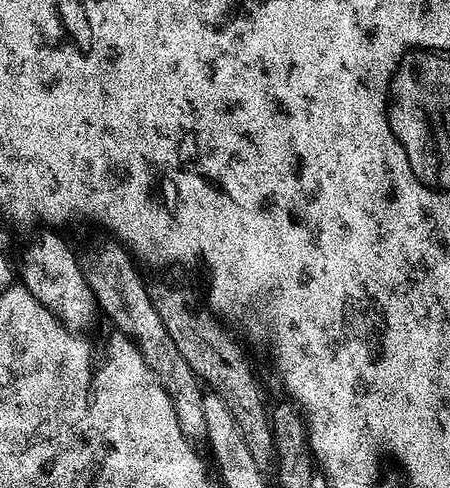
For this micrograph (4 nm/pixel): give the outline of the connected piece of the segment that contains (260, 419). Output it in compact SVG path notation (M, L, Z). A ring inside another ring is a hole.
M162 281L159 285L149 286L151 303L156 314L164 323L168 335L172 337L176 348L187 360L188 367L200 375L201 380L208 386L209 392L220 395L224 399L224 407L232 414L236 427L240 427L240 435L244 435L244 443L248 443L248 451L252 451L252 459L263 467L269 466L275 460L274 433L270 429L270 414L268 404L262 398L258 381L250 370L249 361L242 355L242 349L221 329L206 317L198 317L192 306L186 305L186 293L174 285Z

